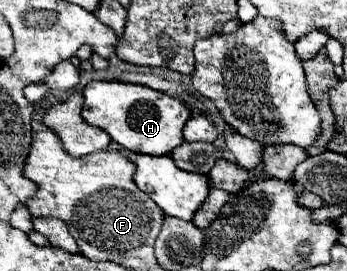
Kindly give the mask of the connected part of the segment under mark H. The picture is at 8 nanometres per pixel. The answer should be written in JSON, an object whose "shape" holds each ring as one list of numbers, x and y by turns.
{"shape":[[91,81,83,89,83,95,83,119,89,125,107,131,113,141,133,153,169,155,177,145,185,141,183,127,191,117,191,109,187,109,183,101,175,101,175,97,167,97,167,93,159,93,151,87,123,81]]}

